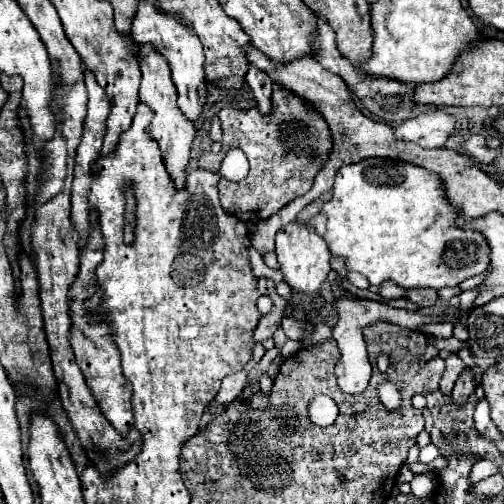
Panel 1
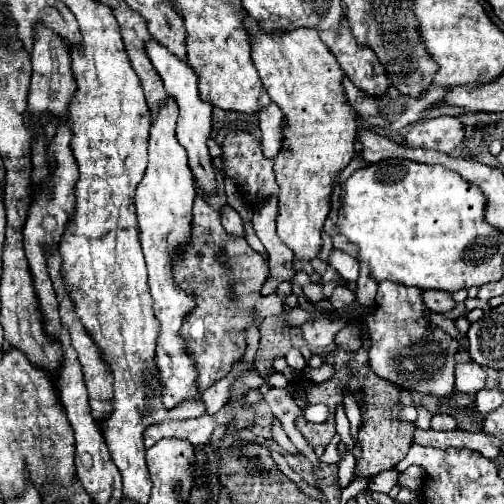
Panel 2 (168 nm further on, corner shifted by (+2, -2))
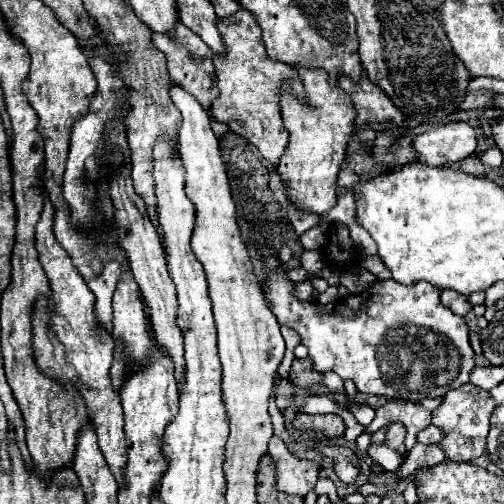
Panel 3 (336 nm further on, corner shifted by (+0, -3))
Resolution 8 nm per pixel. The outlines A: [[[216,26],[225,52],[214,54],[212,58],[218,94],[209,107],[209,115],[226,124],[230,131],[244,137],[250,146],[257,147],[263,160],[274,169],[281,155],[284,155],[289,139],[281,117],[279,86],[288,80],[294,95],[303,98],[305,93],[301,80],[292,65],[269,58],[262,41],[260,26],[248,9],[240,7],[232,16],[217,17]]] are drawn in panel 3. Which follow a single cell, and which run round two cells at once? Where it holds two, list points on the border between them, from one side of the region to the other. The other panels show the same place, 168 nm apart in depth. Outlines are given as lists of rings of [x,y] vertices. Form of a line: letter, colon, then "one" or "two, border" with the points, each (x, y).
A: one

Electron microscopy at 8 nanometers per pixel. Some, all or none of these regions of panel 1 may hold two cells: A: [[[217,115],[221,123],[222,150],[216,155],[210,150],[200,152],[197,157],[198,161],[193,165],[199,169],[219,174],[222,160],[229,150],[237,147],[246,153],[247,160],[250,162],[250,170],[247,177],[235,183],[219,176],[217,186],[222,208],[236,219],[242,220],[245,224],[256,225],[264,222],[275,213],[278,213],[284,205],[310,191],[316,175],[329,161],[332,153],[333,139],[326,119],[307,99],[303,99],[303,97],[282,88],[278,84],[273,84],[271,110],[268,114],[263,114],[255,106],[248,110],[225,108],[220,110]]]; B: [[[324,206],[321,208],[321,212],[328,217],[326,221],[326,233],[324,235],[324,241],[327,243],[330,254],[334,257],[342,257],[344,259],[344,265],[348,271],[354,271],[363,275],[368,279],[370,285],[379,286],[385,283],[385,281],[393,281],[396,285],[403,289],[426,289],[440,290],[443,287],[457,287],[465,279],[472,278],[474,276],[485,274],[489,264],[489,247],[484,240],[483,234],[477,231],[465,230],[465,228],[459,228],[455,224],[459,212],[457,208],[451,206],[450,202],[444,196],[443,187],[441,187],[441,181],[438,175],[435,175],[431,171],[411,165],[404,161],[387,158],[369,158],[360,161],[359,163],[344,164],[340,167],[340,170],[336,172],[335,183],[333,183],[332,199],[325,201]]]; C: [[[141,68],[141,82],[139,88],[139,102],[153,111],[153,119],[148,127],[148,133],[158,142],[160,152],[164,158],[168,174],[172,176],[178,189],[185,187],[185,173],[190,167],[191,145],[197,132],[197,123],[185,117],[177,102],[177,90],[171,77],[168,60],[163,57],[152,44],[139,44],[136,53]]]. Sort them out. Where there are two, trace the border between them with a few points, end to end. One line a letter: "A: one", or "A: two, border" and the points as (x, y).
A: one
B: one
C: one

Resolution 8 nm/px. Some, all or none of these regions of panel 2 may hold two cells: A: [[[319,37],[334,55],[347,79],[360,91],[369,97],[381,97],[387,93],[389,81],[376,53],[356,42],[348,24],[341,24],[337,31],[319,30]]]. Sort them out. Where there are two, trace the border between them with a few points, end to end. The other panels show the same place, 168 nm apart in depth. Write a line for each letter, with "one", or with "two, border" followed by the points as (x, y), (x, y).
A: one

